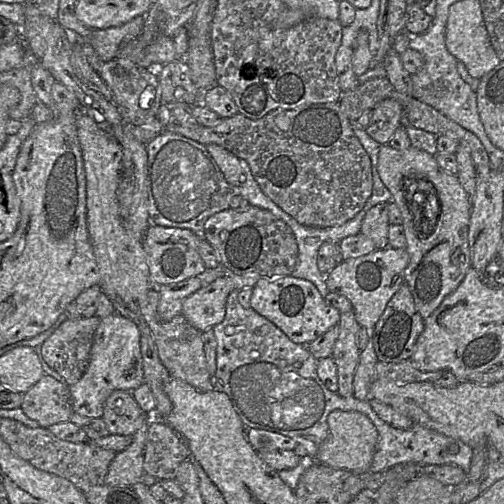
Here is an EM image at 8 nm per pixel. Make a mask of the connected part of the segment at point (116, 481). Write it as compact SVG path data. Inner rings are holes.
M145 415L143 424L133 435L131 445L116 454L109 466L105 484L132 488L134 484L142 482L144 450L151 420L148 415Z

